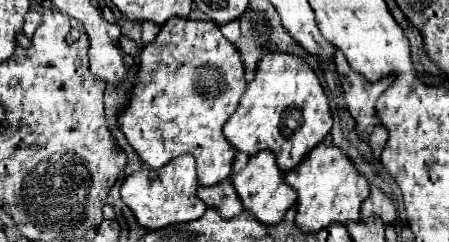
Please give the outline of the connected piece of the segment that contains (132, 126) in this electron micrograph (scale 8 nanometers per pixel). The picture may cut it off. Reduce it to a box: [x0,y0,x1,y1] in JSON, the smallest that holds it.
[117,17,247,187]

